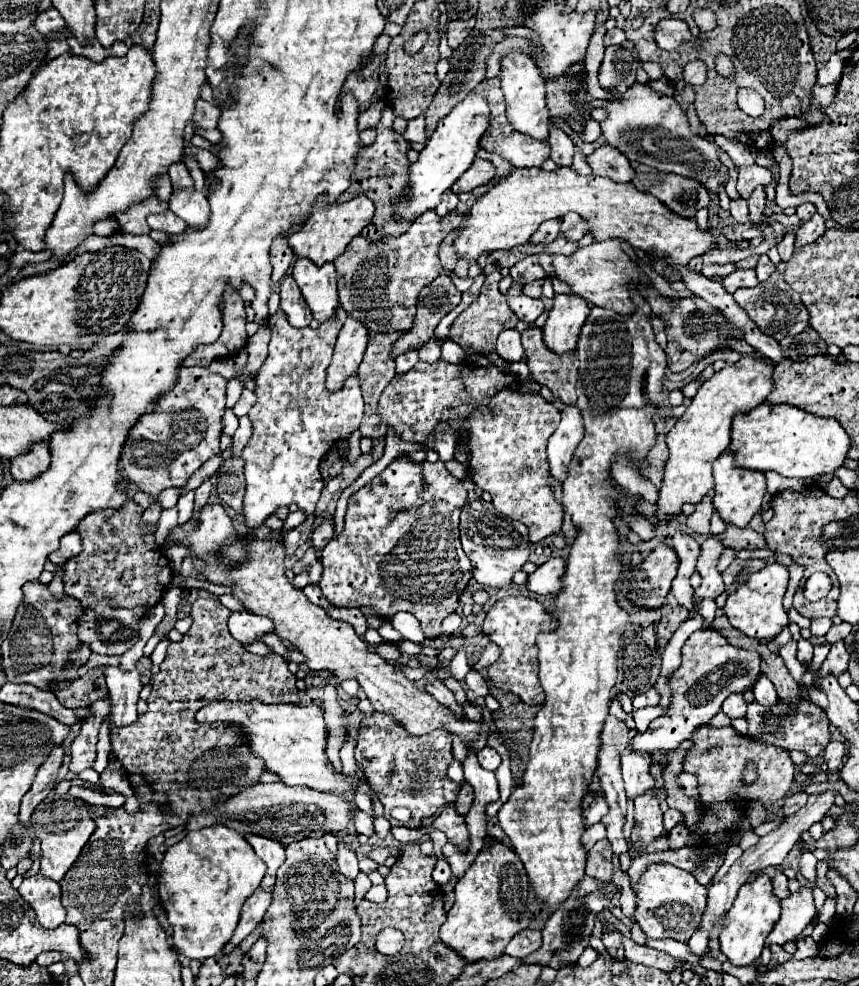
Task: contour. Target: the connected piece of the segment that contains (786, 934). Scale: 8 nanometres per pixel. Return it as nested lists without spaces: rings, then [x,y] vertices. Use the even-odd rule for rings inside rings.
[[[802,885],[796,893],[790,893],[786,899],[782,899],[780,905],[782,905],[782,915],[768,937],[768,943],[776,945],[784,945],[786,941],[794,939],[816,917],[816,907],[810,887]]]

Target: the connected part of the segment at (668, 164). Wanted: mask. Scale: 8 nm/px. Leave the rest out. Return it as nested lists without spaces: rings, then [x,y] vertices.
[[[634,83],[626,93],[612,91],[614,99],[606,101],[606,119],[600,123],[604,143],[614,145],[630,161],[644,163],[660,173],[674,173],[696,179],[710,193],[718,195],[718,187],[730,181],[728,167],[718,157],[718,145],[692,133],[682,107],[674,97],[652,91],[648,85]]]

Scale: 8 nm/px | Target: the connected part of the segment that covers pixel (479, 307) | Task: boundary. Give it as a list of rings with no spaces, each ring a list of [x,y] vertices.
[[[498,271],[486,275],[480,297],[454,319],[452,329],[450,329],[450,339],[454,343],[458,343],[462,349],[472,349],[478,355],[488,355],[488,353],[492,353],[496,349],[498,333],[504,331],[504,329],[514,329],[516,327],[518,317],[514,315],[514,311],[508,309],[506,295],[502,295],[498,291],[498,283],[500,283],[500,273]]]

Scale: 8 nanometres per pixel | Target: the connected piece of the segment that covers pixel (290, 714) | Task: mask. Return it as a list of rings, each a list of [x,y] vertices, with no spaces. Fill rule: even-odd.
[[[212,701],[206,707],[202,707],[196,713],[198,723],[224,723],[238,727],[246,743],[250,745],[250,751],[264,761],[264,769],[268,773],[274,773],[280,777],[284,785],[304,785],[310,789],[326,791],[326,793],[352,793],[354,789],[362,789],[362,783],[356,777],[344,777],[342,773],[336,773],[332,769],[332,763],[326,757],[326,743],[328,743],[328,731],[324,721],[324,711],[316,705],[298,707],[298,705],[266,705],[262,701],[248,701],[248,703],[230,703],[230,701]]]

